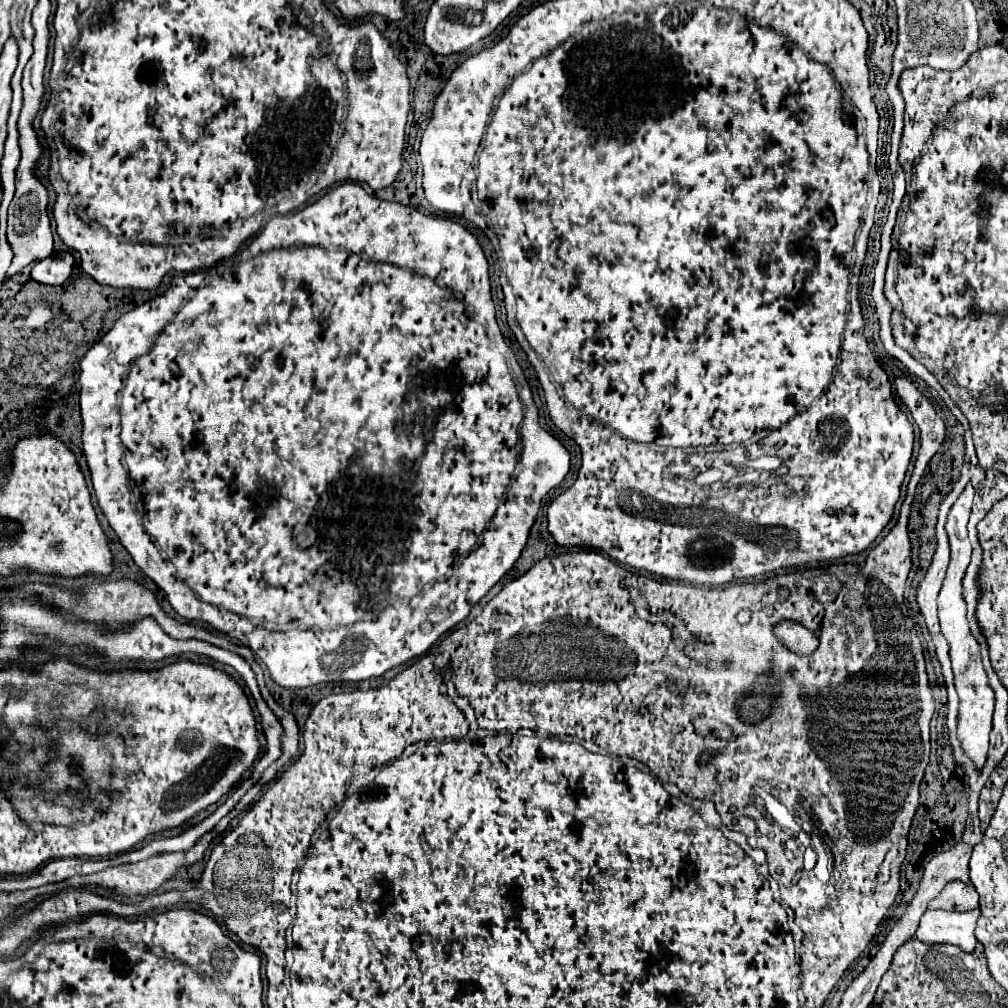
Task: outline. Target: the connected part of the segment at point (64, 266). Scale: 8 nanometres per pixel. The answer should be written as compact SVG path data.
M71 253L51 255L51 257L41 259L33 265L31 277L39 283L45 283L45 285L61 285L63 281L69 279L73 265L75 265L75 259Z

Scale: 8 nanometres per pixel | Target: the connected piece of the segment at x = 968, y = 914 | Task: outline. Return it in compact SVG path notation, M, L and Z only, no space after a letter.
M927 911L921 917L921 923L913 935L913 939L923 943L949 943L961 947L965 953L971 953L977 945L975 925L981 911Z

